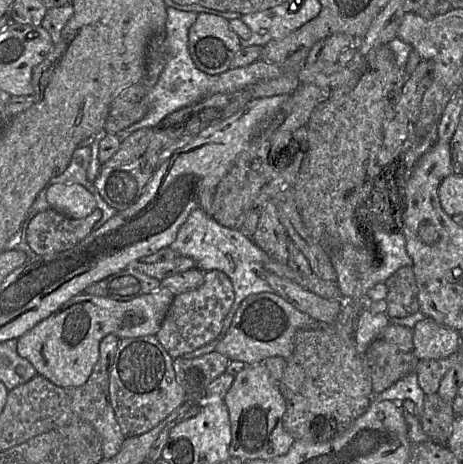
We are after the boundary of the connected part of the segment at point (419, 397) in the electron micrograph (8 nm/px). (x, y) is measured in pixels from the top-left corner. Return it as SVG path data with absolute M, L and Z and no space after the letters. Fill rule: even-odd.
M412 372L392 386L372 397L372 401L390 400L393 402L402 402L411 400L416 406L416 416L420 418L424 408L425 393L418 383L417 375Z

